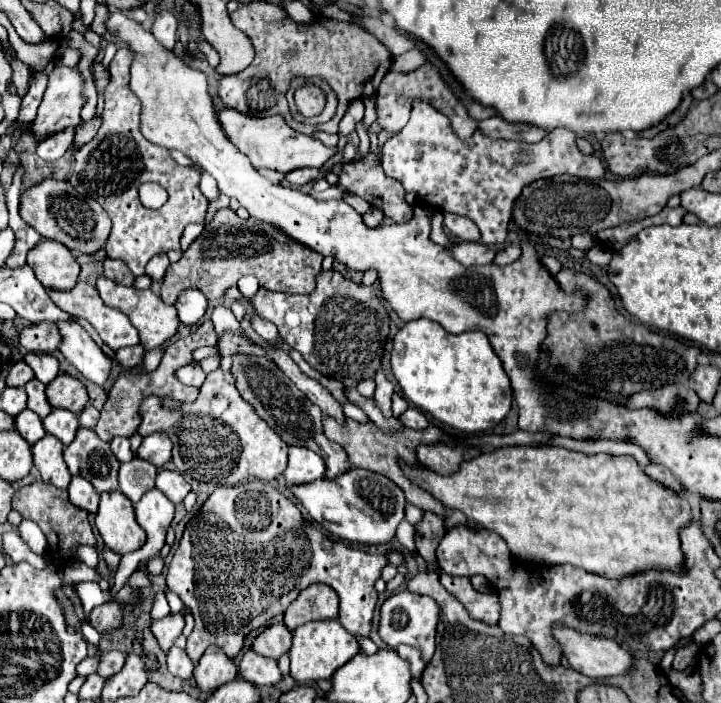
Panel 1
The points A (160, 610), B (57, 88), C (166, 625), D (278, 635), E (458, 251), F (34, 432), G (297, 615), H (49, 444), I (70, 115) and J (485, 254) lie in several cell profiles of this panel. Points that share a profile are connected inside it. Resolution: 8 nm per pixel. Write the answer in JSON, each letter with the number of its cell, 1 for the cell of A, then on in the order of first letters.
{"A":1,"B":2,"C":3,"D":4,"E":5,"F":6,"G":7,"H":8,"I":2,"J":5}

